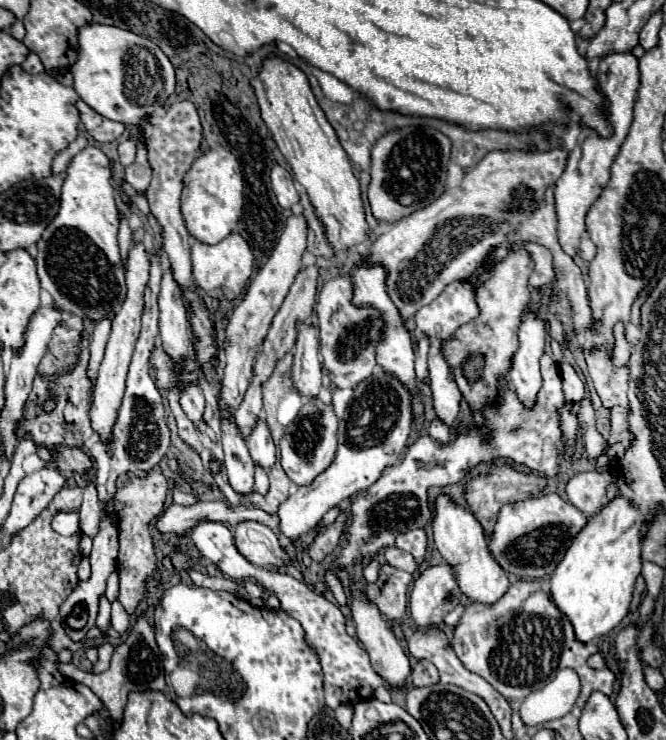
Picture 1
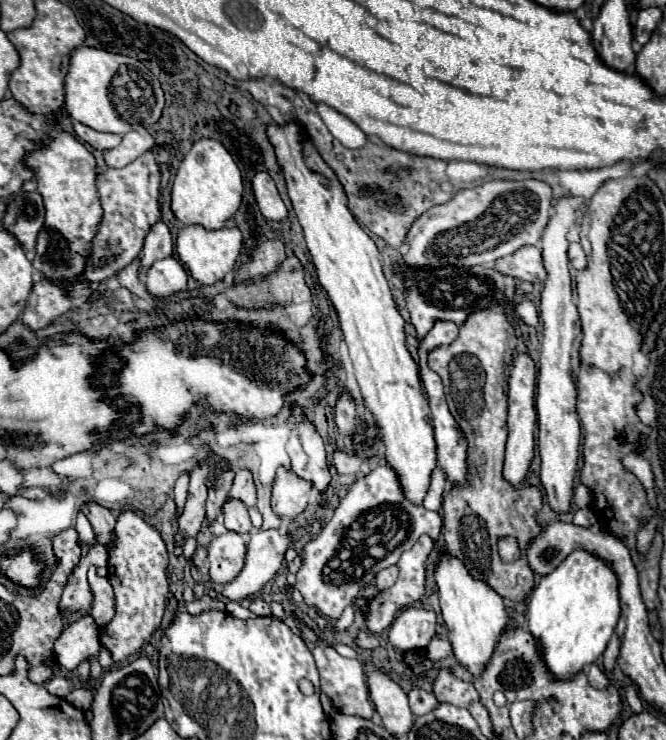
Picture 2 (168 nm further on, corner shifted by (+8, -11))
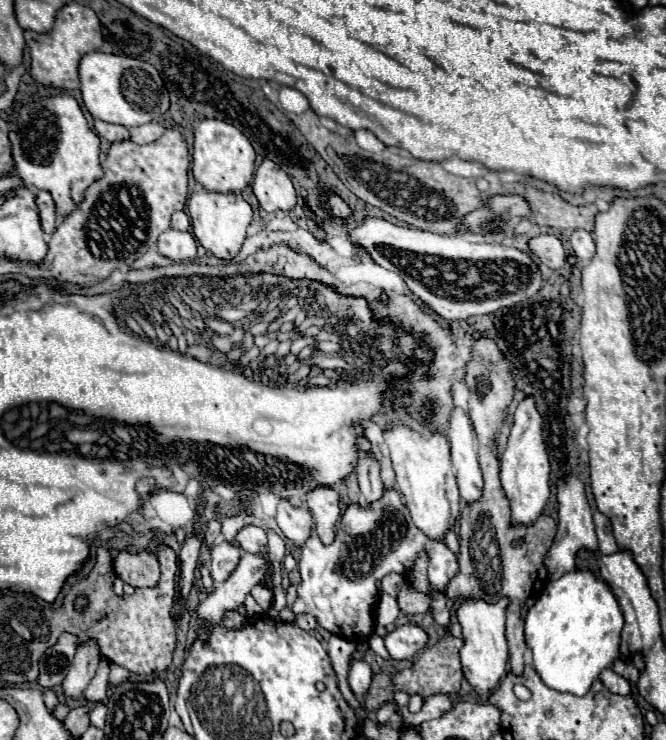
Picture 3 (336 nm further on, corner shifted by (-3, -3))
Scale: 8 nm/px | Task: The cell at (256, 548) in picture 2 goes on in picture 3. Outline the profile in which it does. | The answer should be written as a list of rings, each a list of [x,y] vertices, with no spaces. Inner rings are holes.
[[[246,552],[240,558],[240,564],[230,574],[230,578],[224,584],[218,584],[198,608],[198,616],[200,620],[204,620],[198,630],[198,636],[202,640],[206,638],[204,624],[206,622],[220,624],[224,610],[236,610],[244,602],[246,594],[250,594],[250,590],[256,584],[262,584],[266,580],[266,572],[270,566],[272,566],[270,560],[260,554]]]

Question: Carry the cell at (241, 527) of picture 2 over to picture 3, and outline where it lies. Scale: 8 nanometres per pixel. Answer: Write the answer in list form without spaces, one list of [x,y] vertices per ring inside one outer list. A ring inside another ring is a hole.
[[[248,524],[236,534],[236,542],[242,546],[244,552],[266,554],[266,532],[260,526]]]

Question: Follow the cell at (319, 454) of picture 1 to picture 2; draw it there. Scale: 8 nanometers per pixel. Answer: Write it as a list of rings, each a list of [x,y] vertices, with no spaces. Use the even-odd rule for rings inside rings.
[[[279,466],[277,482],[273,484],[271,508],[279,518],[297,518],[305,508],[311,492],[311,482],[297,478],[291,470]]]

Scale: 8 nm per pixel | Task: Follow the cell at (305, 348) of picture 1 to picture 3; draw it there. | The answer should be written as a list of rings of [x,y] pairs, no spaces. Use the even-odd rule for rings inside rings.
[[[320,484],[304,496],[304,506],[314,514],[314,532],[324,540],[324,544],[332,542],[334,526],[340,518],[340,494],[336,486]]]

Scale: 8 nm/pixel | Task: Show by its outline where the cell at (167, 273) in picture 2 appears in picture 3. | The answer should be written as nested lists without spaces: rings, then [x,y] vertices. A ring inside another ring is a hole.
[[[168,228],[160,234],[158,240],[158,252],[174,262],[184,262],[190,258],[196,258],[196,240],[190,232],[176,232],[174,228]]]

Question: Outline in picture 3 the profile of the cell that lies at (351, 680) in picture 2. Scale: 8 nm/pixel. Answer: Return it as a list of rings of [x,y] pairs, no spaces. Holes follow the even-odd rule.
[[[350,660],[348,684],[354,694],[366,694],[372,682],[372,668],[366,660]]]

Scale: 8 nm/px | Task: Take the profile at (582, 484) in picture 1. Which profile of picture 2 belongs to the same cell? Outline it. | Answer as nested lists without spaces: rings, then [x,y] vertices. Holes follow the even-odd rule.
[[[577,510],[573,516],[573,524],[577,526],[593,526],[597,522],[597,516],[591,514],[589,510]]]

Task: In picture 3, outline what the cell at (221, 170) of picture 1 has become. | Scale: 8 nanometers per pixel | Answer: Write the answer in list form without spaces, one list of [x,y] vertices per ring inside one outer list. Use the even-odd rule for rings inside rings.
[[[202,120],[194,128],[192,174],[196,184],[208,192],[242,192],[254,176],[254,148],[236,126],[222,120]]]

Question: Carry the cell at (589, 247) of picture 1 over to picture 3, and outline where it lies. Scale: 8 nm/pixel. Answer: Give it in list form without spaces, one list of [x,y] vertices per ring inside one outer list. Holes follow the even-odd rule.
[[[574,230],[572,236],[570,236],[570,244],[572,244],[576,258],[580,258],[580,260],[592,260],[594,254],[596,254],[594,238],[586,230]]]

